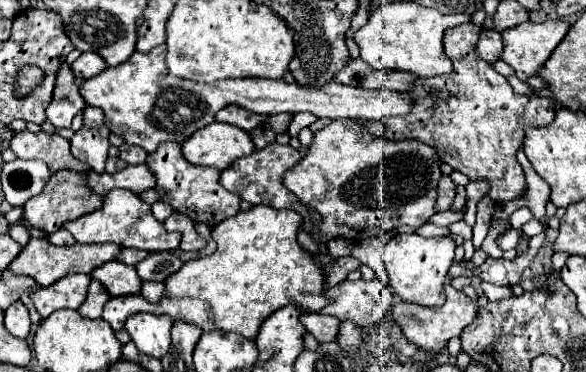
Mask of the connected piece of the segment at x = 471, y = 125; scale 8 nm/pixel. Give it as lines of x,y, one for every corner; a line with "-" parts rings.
473,22
449,28
445,32
443,46
445,54
453,60
455,72
449,76
417,80
417,92
415,86
411,88
415,104
407,116
389,118
389,124
387,120
373,120
365,122
365,126
377,136
385,134
387,138
403,140
417,138
437,148
439,158
451,164
453,170
469,176
469,180
487,178
491,184
487,196
499,204
519,198
527,188
523,168
515,156
523,142
523,128
551,124
555,118
555,102
551,98
515,94
505,76
501,76
491,64
477,58
475,44
479,34
481,26

